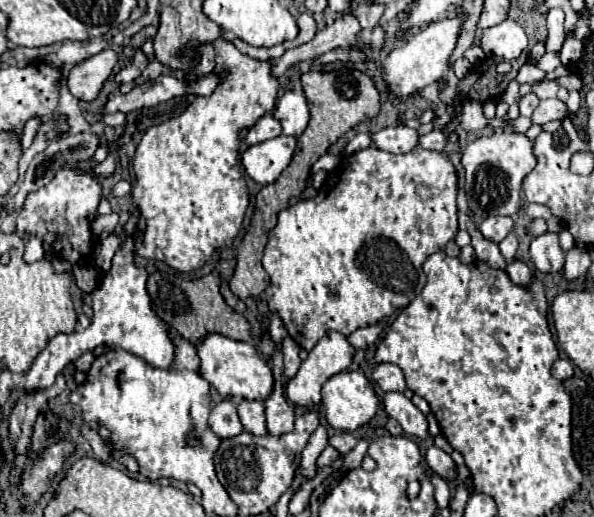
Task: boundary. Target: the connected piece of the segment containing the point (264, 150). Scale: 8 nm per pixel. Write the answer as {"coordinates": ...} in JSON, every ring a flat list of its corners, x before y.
{"coordinates":[[285,134,273,140,249,146,241,158,243,168,261,186,271,184,289,166,295,154,295,146,297,146,297,138,285,136]]}

